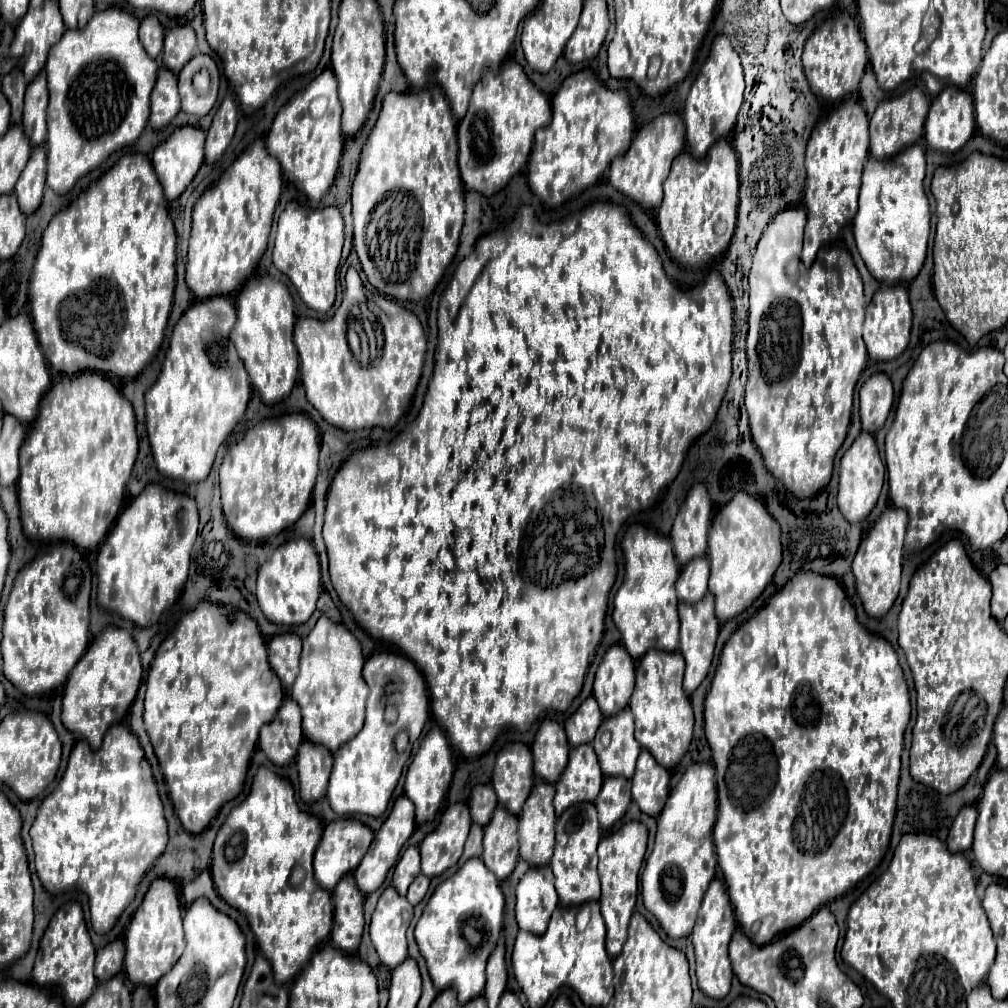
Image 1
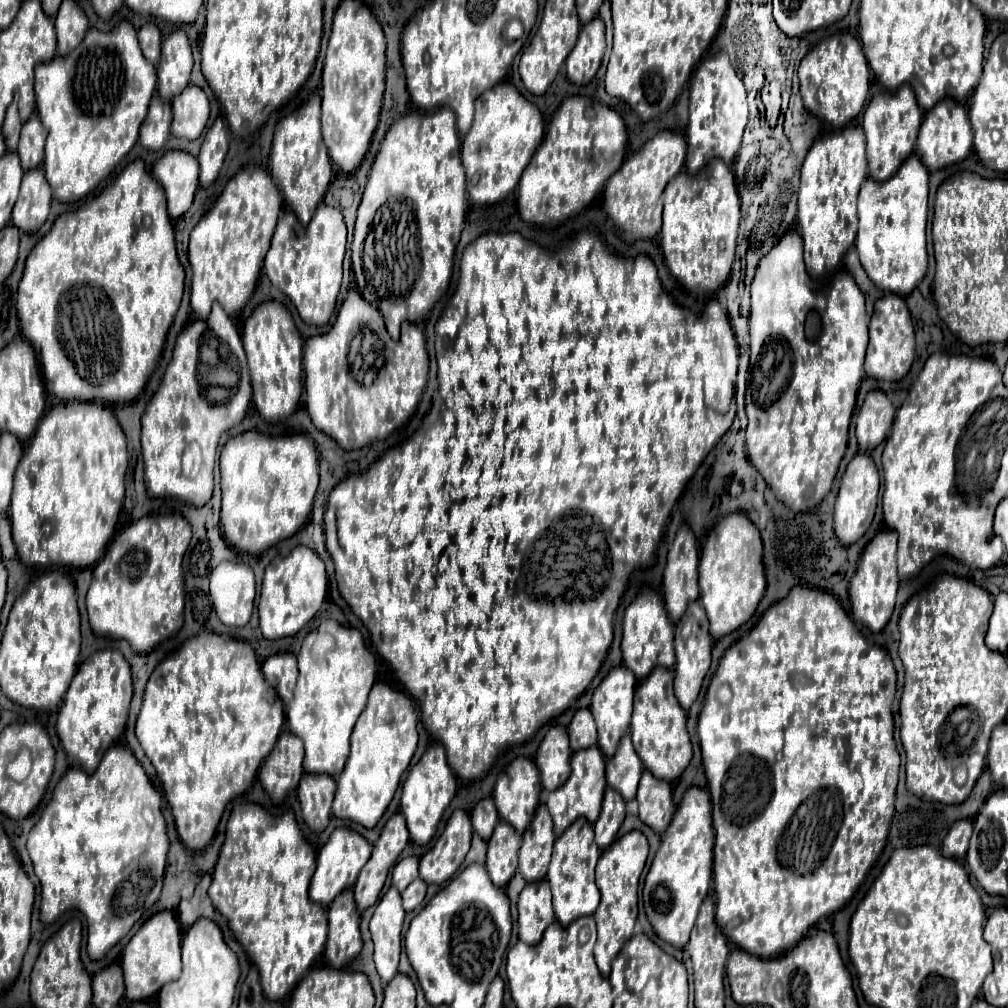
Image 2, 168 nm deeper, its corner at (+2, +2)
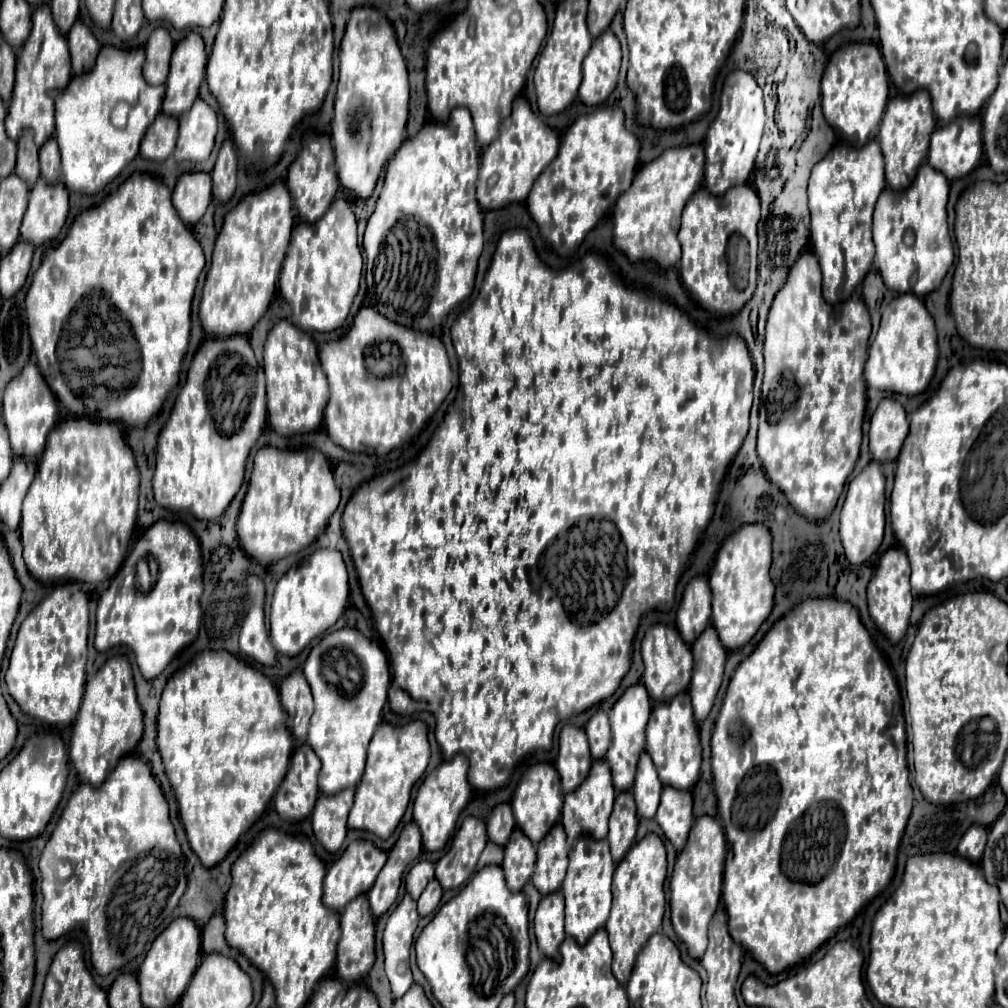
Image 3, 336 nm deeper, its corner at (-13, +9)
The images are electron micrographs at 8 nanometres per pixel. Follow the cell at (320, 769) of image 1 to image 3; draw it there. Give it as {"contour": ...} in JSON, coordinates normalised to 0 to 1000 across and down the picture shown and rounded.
{"contour":[[[339,783],[331,789],[315,789],[310,807],[310,822],[323,844],[333,846],[343,830],[343,813],[351,797],[351,783]]]}

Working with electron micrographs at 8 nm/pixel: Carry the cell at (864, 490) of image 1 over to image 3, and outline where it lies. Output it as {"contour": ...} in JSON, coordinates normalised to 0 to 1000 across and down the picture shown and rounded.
{"contour":[[[863,457],[855,469],[851,469],[839,489],[839,497],[833,509],[833,535],[837,541],[839,555],[845,561],[853,561],[861,557],[875,539],[877,533],[877,487],[879,487],[879,471],[873,465],[871,457]]]}

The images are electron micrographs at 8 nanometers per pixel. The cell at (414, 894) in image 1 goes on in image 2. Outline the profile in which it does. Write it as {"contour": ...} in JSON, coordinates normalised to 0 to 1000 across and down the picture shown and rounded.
{"contour":[[[418,871],[410,873],[410,875],[404,879],[404,883],[398,887],[402,905],[408,905],[408,903],[412,903],[414,899],[418,899],[422,887],[424,887],[424,877],[422,877]]]}

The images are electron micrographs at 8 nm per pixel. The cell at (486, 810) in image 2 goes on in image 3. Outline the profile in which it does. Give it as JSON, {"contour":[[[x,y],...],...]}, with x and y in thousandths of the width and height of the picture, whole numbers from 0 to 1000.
{"contour":[[[496,797],[490,801],[490,805],[484,811],[484,832],[500,840],[500,834],[504,834],[510,820],[512,814],[508,811],[506,797]]]}

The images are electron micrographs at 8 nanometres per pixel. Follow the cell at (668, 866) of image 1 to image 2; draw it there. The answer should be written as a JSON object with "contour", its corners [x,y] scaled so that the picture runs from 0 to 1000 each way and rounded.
{"contour":[[[686,782],[672,802],[666,819],[656,831],[654,845],[642,865],[638,879],[638,897],[642,911],[656,933],[670,940],[680,940],[693,899],[703,887],[707,861],[707,815],[705,792],[699,782]]]}

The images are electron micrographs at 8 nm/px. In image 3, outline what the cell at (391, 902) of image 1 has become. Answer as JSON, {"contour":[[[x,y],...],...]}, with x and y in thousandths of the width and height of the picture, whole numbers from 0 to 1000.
{"contour":[[[403,886],[395,896],[395,900],[387,906],[379,932],[383,949],[383,967],[387,971],[391,991],[399,989],[411,975],[405,949],[413,920],[415,920],[413,894],[407,890],[407,886]]]}

